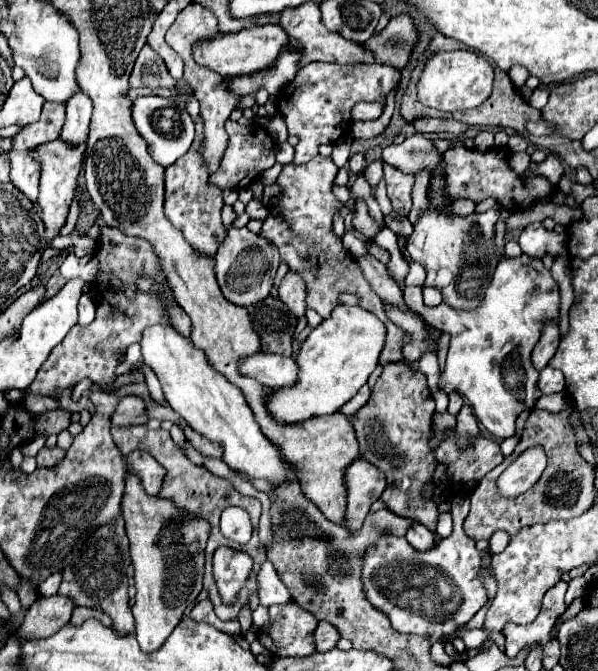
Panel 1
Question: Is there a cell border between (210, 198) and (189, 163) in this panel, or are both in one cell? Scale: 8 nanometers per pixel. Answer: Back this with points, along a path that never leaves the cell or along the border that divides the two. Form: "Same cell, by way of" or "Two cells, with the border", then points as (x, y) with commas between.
Same cell, by way of (202, 189)

